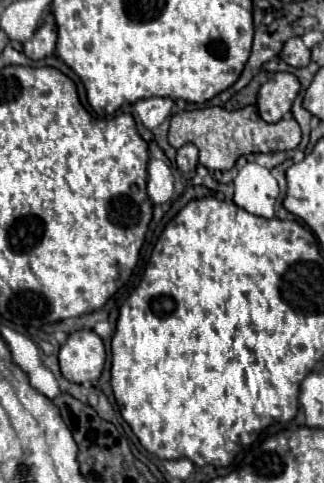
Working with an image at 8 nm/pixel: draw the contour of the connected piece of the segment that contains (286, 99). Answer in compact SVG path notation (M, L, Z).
M271 73L269 81L259 89L259 115L267 123L277 123L291 111L299 89L299 79L293 73Z

